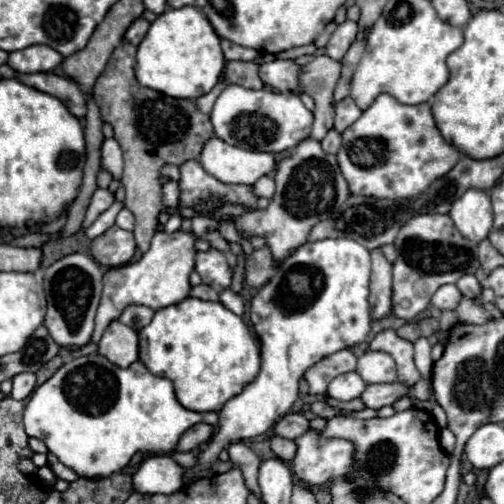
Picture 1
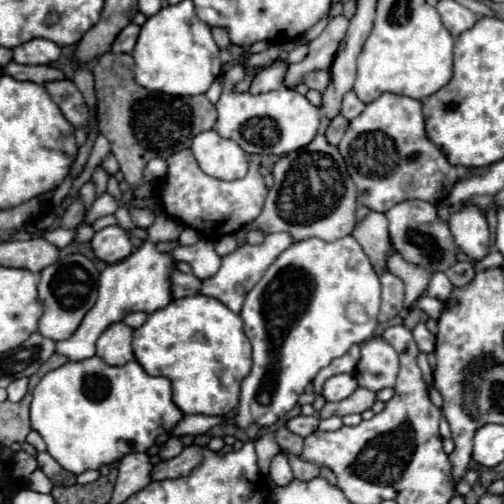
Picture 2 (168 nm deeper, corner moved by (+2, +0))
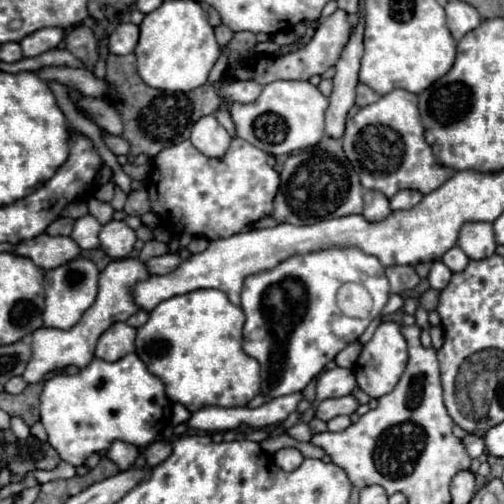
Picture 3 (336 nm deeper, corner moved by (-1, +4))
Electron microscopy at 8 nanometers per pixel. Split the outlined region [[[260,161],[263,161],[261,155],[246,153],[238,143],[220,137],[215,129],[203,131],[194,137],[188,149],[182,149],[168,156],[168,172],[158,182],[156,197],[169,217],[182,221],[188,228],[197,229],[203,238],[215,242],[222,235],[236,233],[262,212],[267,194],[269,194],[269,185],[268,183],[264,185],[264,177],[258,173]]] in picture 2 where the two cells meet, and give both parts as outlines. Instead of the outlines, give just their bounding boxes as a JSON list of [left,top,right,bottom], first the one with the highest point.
[[189,129,250,181],[156,149,269,242]]

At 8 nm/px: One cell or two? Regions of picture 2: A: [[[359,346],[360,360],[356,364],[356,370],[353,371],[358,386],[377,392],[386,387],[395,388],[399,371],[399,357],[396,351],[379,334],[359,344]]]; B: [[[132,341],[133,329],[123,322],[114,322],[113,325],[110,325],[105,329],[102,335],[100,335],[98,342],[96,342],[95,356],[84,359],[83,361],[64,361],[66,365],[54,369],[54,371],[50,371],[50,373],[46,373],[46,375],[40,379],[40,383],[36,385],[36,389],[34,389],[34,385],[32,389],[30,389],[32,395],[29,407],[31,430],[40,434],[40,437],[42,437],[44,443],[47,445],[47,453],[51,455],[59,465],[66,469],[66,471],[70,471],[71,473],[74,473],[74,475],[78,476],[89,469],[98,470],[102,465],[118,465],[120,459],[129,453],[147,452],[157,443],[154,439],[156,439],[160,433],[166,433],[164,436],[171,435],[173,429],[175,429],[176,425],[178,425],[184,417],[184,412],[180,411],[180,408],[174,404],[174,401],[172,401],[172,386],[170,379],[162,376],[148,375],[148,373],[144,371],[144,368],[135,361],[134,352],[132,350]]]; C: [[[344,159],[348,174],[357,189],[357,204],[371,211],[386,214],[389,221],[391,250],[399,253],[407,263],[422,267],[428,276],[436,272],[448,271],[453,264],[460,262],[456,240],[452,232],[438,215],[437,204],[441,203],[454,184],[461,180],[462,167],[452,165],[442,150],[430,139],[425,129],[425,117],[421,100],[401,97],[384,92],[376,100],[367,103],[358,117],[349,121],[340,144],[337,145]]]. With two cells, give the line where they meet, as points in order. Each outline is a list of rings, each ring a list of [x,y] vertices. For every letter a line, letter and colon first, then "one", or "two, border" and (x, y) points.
A: one
B: two, border (95, 356), (99, 356), (111, 365), (121, 365), (128, 360), (134, 360)
C: two, border (436, 204), (418, 198), (402, 200), (384, 213)

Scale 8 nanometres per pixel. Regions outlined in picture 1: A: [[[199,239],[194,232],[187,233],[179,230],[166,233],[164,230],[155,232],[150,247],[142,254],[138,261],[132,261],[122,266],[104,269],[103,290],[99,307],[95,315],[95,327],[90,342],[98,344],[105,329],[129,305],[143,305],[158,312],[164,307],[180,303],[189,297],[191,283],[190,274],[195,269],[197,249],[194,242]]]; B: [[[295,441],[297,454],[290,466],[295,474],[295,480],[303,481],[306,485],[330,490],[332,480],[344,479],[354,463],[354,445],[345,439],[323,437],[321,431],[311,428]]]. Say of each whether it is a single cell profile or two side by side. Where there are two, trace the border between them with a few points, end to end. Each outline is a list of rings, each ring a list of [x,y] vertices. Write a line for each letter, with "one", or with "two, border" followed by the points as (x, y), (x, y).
A: one
B: one

